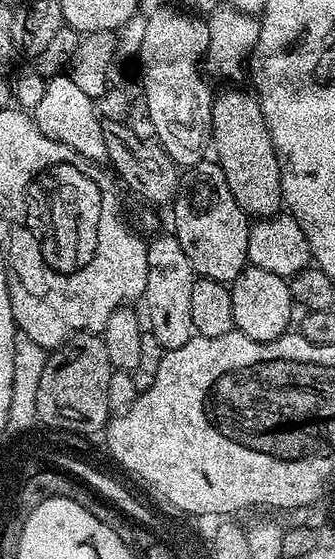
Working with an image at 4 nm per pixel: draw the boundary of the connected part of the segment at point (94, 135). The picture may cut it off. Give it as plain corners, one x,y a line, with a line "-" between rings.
70,73
55,74
46,79
39,95
39,103
33,107
33,117
37,128
41,128
49,140
57,140
57,144
73,148
73,152
85,156
90,162
107,162
103,118
97,109
96,99
85,96
85,92
73,84

